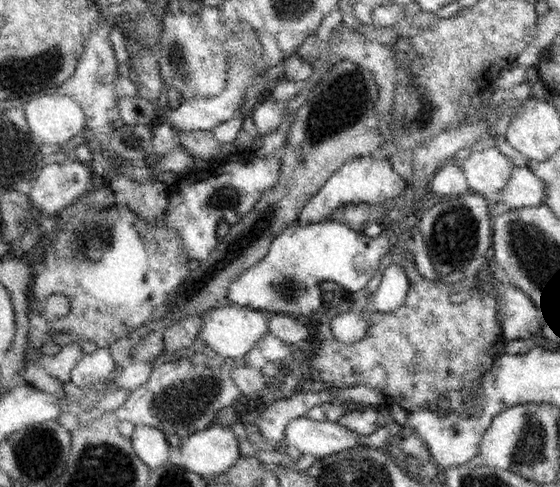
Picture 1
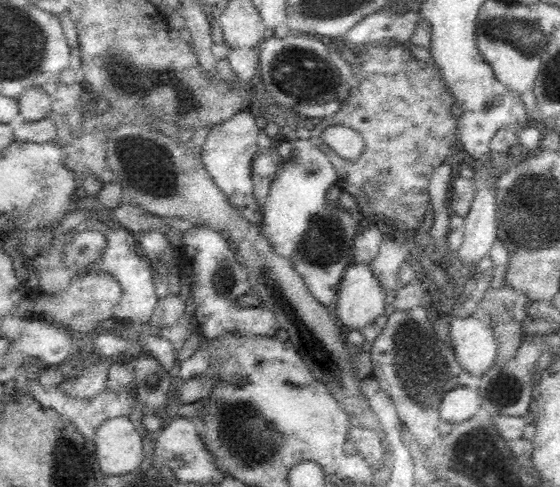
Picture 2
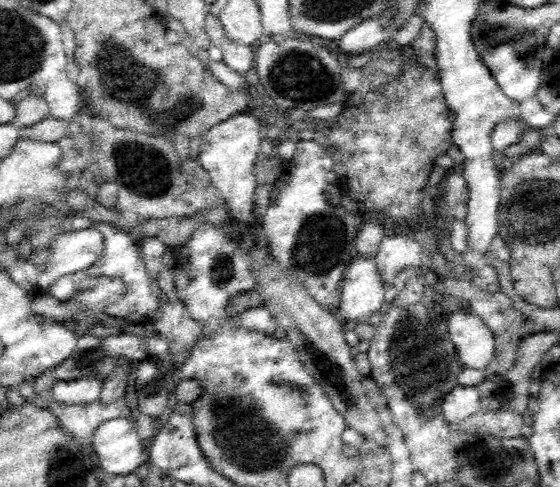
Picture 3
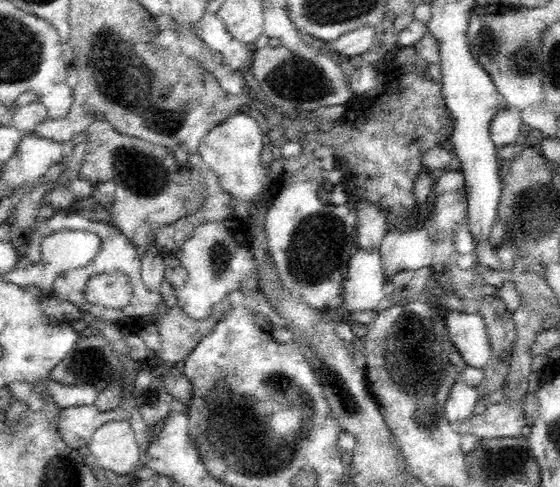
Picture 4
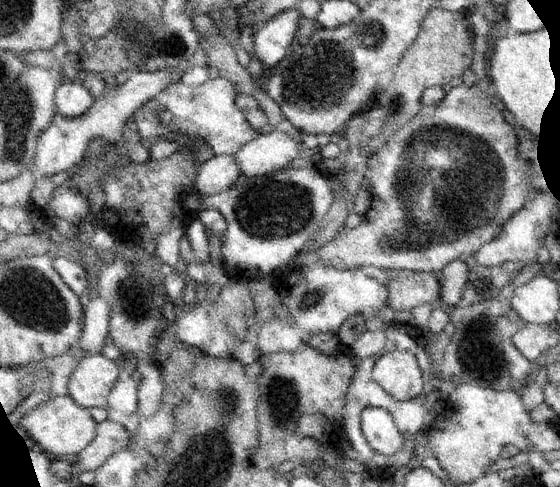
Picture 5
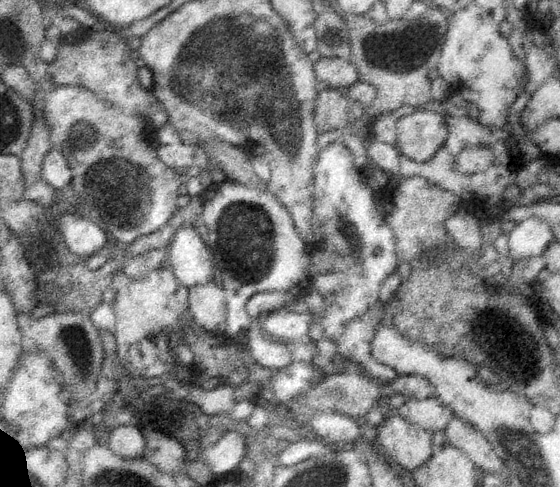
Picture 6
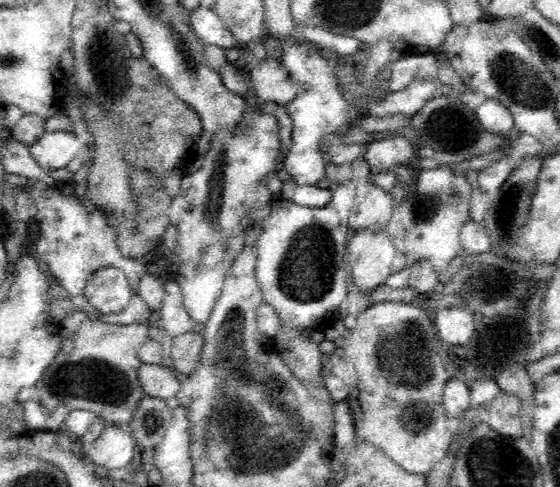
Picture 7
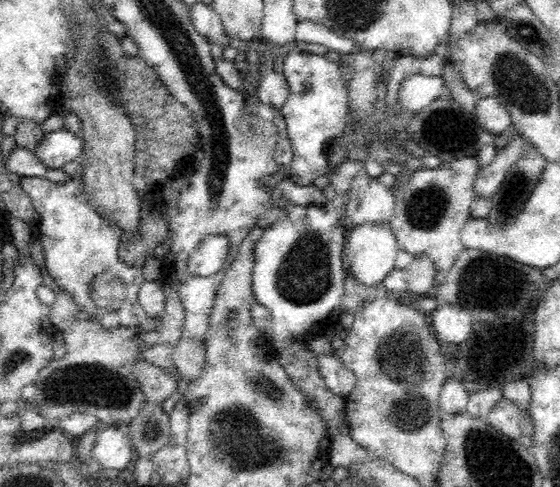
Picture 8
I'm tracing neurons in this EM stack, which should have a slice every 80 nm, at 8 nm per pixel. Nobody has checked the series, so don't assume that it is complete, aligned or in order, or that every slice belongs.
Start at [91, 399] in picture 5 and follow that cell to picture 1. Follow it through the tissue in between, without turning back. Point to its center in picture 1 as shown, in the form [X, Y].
[487, 172]

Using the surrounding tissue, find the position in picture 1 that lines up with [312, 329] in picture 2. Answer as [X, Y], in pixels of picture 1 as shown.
[201, 289]

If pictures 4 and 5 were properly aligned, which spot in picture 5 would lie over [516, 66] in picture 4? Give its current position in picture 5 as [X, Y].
[14, 114]

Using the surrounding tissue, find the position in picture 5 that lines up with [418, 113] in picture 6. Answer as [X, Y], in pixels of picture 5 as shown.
[420, 371]

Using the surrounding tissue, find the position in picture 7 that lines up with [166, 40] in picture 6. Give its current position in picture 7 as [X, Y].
[306, 475]

